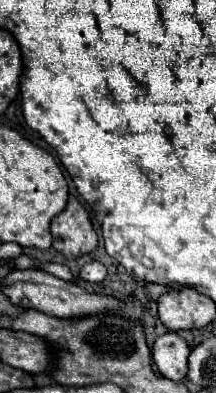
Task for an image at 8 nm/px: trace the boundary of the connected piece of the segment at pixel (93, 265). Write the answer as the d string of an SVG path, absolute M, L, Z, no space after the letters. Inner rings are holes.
M89 262L83 266L79 278L85 282L101 282L107 276L107 268L101 262Z

